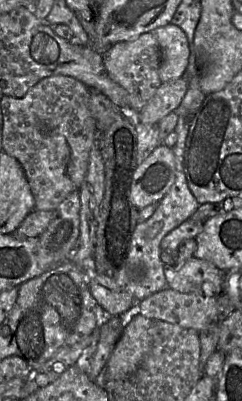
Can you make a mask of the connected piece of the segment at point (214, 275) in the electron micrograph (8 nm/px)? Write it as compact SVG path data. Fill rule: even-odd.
M196 257L183 265L164 264L167 285L181 293L220 296L223 293L224 272L212 263Z

